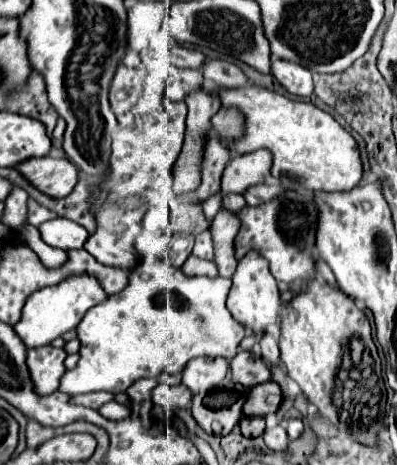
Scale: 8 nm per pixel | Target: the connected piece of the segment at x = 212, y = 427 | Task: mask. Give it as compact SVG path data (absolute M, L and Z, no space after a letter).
M215 387L193 397L191 413L207 433L227 435L239 425L245 401L247 393L243 389Z

